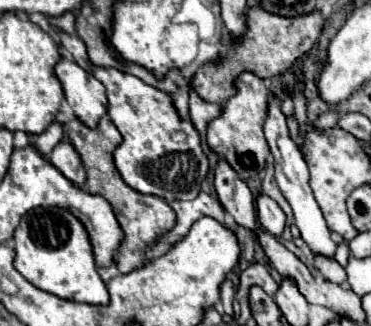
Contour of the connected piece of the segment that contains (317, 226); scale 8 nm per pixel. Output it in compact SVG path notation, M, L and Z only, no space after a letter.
M272 94L270 100L268 100L268 118L264 122L264 136L268 140L268 146L272 150L272 156L274 156L274 166L276 166L276 182L284 194L284 198L288 200L288 204L292 206L294 210L294 218L296 218L296 226L302 234L302 240L308 244L308 248L314 252L314 254L324 254L324 256L334 256L336 252L336 244L334 240L330 238L330 230L324 222L324 216L320 212L320 206L314 198L314 192L310 190L310 172L308 172L308 166L306 166L306 160L300 152L300 146L290 138L290 130L286 126L286 116L282 114L280 110L282 106L282 100Z

